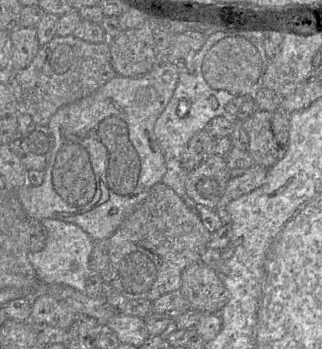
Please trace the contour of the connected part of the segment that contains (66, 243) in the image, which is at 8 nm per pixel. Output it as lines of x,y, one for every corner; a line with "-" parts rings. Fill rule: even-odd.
59,219
41,221
47,234
46,244
41,251
28,254
37,277
44,284
58,284
86,292
86,281
93,273
90,267
90,256
95,241
78,225

